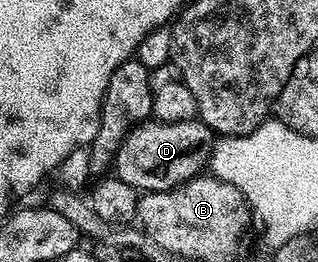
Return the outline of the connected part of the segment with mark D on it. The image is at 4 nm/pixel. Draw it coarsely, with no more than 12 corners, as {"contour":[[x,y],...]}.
{"contour":[[149,119],[118,146],[114,174],[141,193],[201,175],[214,133]]}

